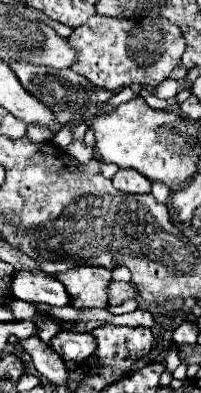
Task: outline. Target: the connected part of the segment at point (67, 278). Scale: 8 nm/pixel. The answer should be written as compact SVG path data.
M78 265L60 273L60 281L70 293L70 305L74 309L94 309L108 305L108 283L112 279L110 269Z

